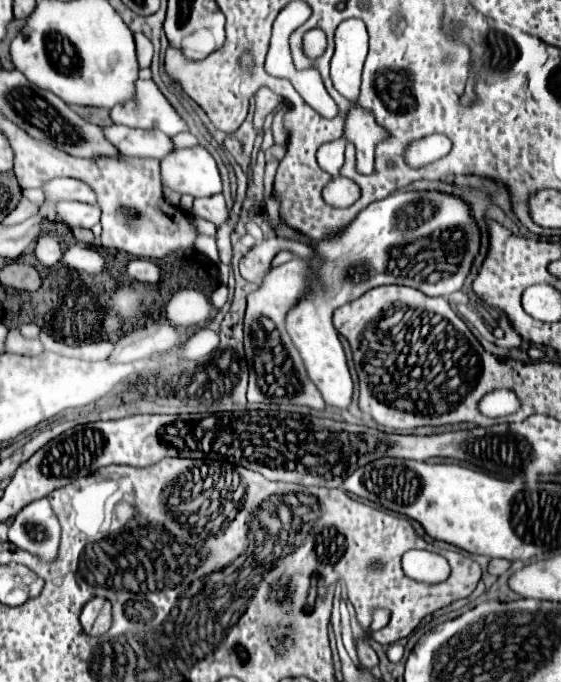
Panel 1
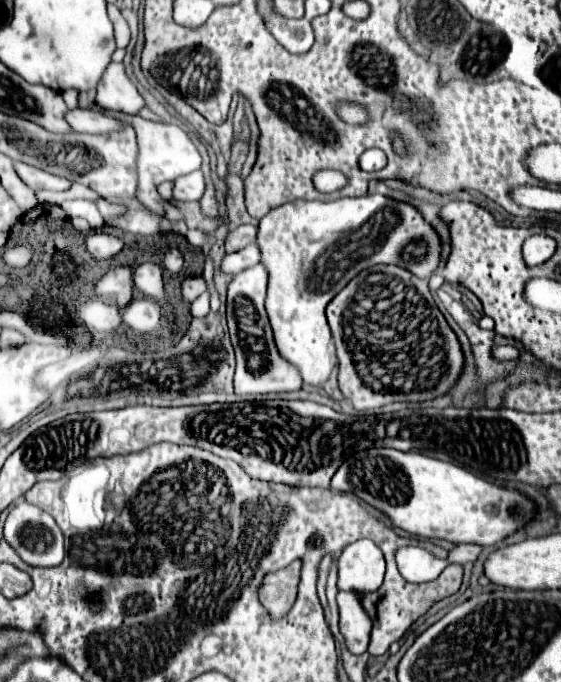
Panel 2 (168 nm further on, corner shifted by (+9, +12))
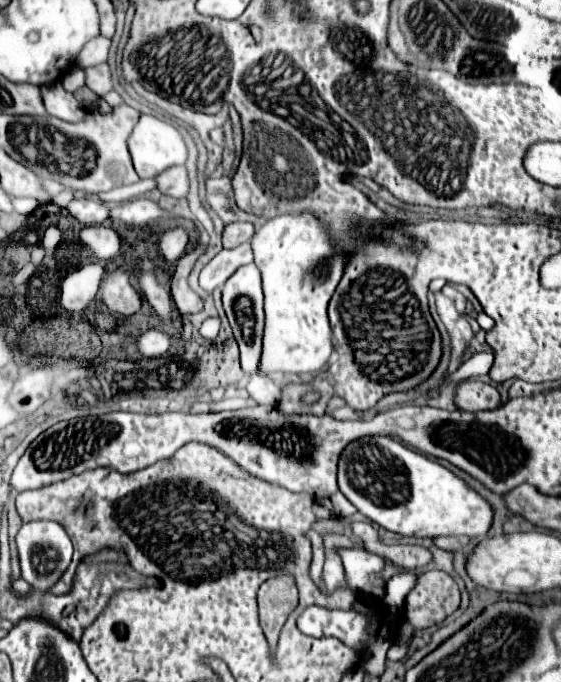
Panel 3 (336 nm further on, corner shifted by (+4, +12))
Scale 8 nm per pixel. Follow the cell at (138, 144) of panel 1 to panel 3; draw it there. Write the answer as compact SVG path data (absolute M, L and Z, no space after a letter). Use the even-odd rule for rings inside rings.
M59 82L43 84L39 86L39 90L43 96L43 106L51 116L69 122L81 120L81 116L85 116L85 108L81 108L75 96L71 96Z

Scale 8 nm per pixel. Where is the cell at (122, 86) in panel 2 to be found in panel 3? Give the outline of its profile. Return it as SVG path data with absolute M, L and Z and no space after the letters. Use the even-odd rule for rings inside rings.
M97 64L91 68L85 68L85 86L91 88L95 94L105 94L111 90L111 74L107 64Z

